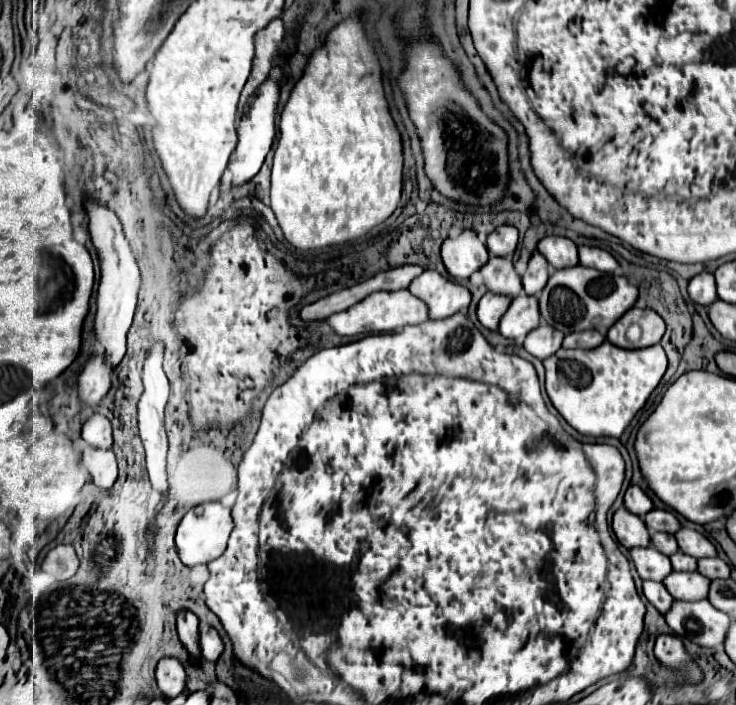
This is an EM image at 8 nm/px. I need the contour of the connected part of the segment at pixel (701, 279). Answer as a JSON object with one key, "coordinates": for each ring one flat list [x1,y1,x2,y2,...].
{"coordinates":[[702,272,702,274,694,276,694,278,690,280,690,284,688,284,688,294,690,294,690,300,692,300,694,304,700,304,700,306,708,308,714,300,718,300,714,274]]}

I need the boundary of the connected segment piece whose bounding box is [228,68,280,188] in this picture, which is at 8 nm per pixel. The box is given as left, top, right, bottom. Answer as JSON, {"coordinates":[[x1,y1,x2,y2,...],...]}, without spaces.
{"coordinates":[[278,68,272,70,268,82,264,82,258,90,256,90,256,96,250,104,250,110,242,116,240,120,240,126,238,126,238,144,236,144,236,150,234,150,234,160,228,164,228,170,230,170,230,178,232,178,232,186,234,188,240,188,244,186,248,180,252,180,260,168,262,168,262,162,272,146,272,140,274,140,274,134,276,134,276,128,274,128,274,112,276,112,276,102,278,102,278,86,274,78,278,78,280,72]]}

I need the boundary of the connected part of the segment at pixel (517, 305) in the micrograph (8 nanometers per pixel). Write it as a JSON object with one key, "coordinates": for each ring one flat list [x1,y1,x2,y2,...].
{"coordinates":[[520,294,518,298,512,300,510,308,502,316,498,332,510,340,524,340,532,330,536,330,538,324,540,324,538,298]]}

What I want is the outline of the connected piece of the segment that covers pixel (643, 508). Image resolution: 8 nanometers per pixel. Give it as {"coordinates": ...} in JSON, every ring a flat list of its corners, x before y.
{"coordinates":[[630,484,624,494,624,506,636,516,644,516,646,512,652,510,652,500,646,496,646,492,640,486]]}

